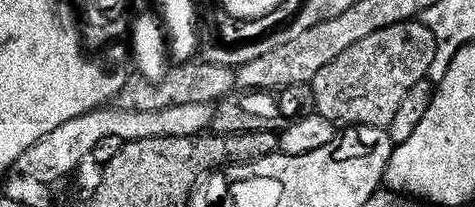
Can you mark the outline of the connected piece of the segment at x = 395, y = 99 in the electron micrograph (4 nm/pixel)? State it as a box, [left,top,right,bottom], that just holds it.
[312,19,436,129]

